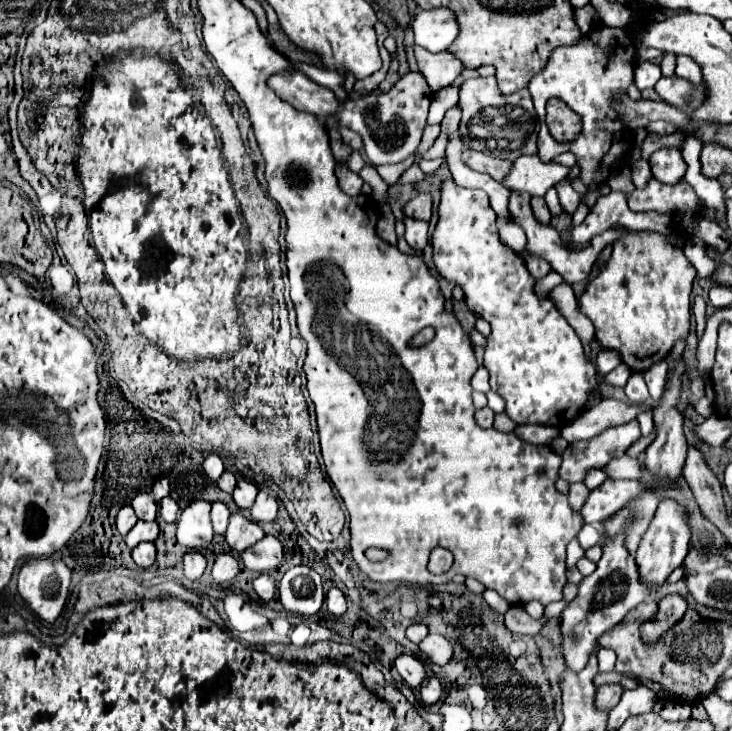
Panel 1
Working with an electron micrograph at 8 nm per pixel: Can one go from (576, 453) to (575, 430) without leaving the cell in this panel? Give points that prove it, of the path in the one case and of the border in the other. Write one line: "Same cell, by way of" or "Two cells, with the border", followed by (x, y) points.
Two cells, with the border (570, 443), (593, 439), (600, 436), (610, 427), (624, 425), (624, 423), (628, 423), (628, 421), (636, 418)

